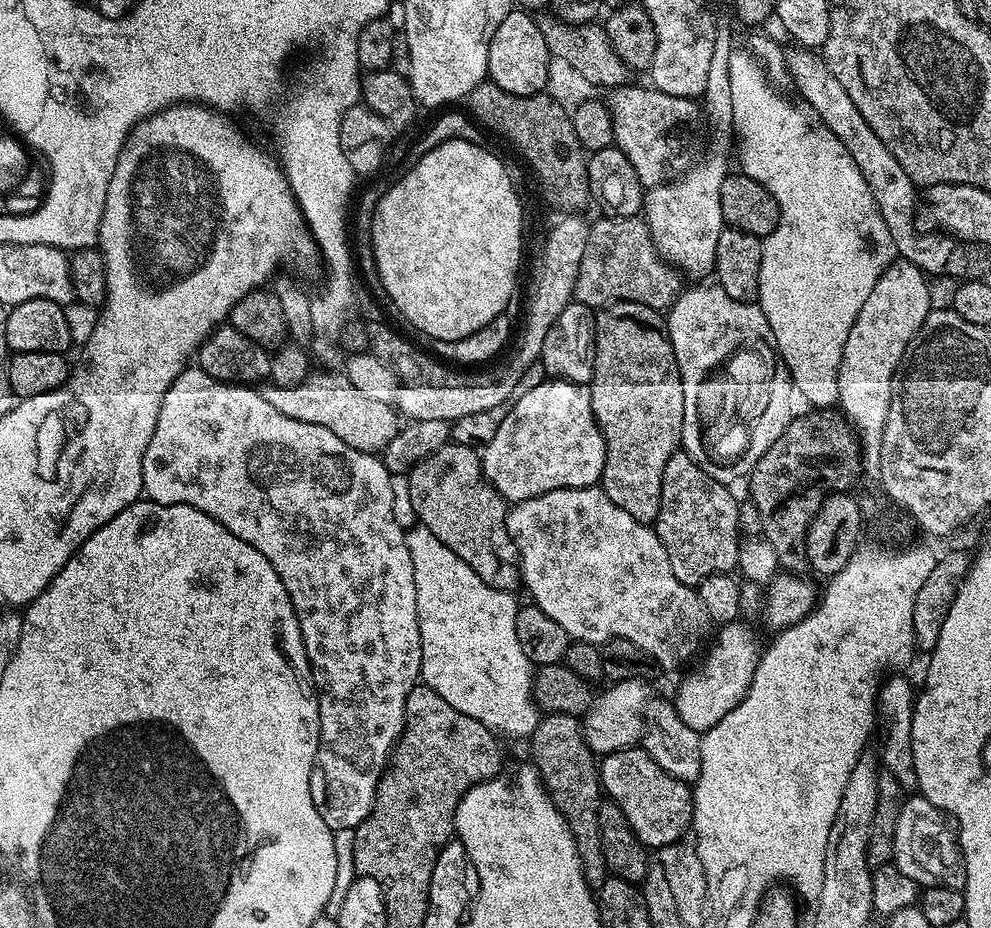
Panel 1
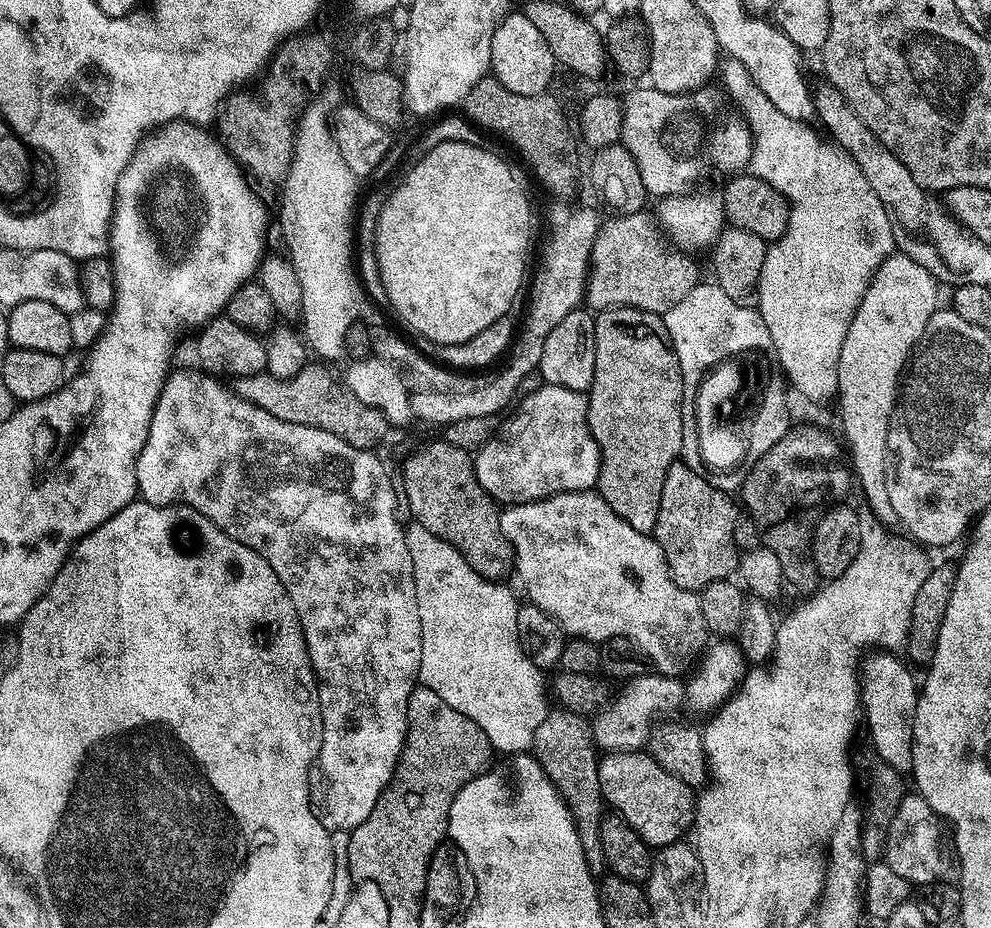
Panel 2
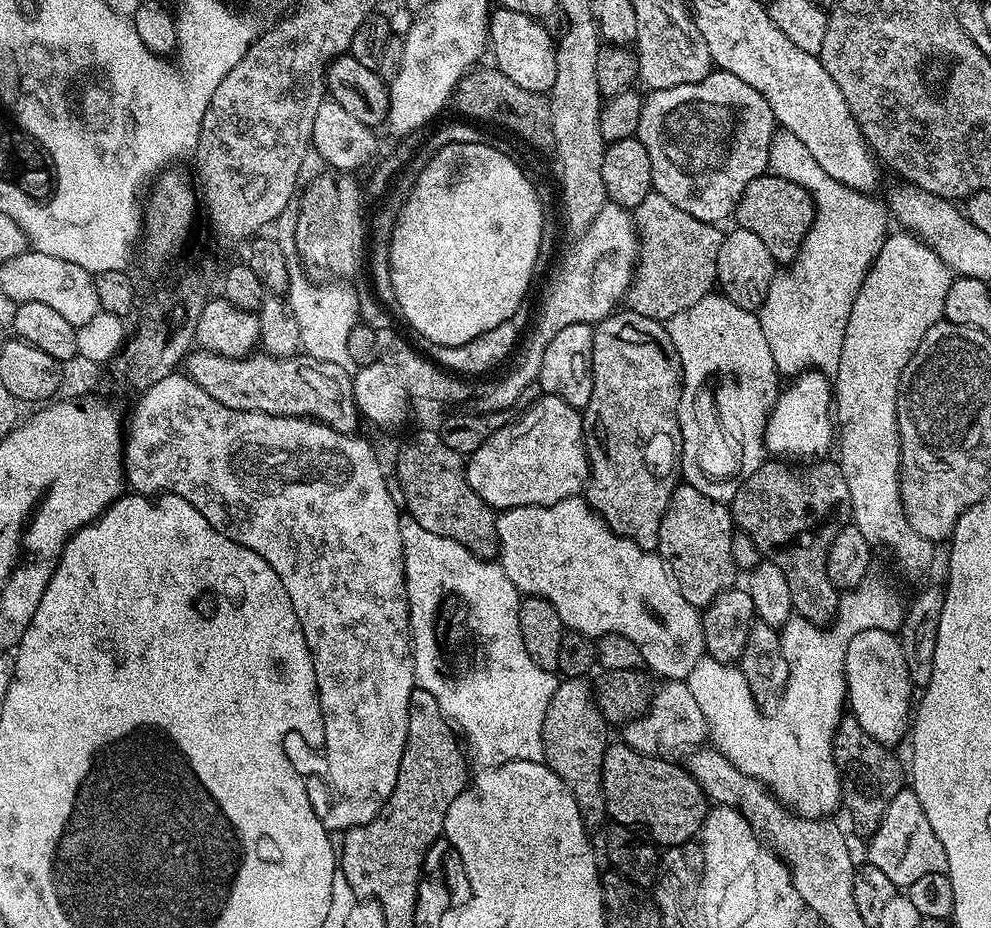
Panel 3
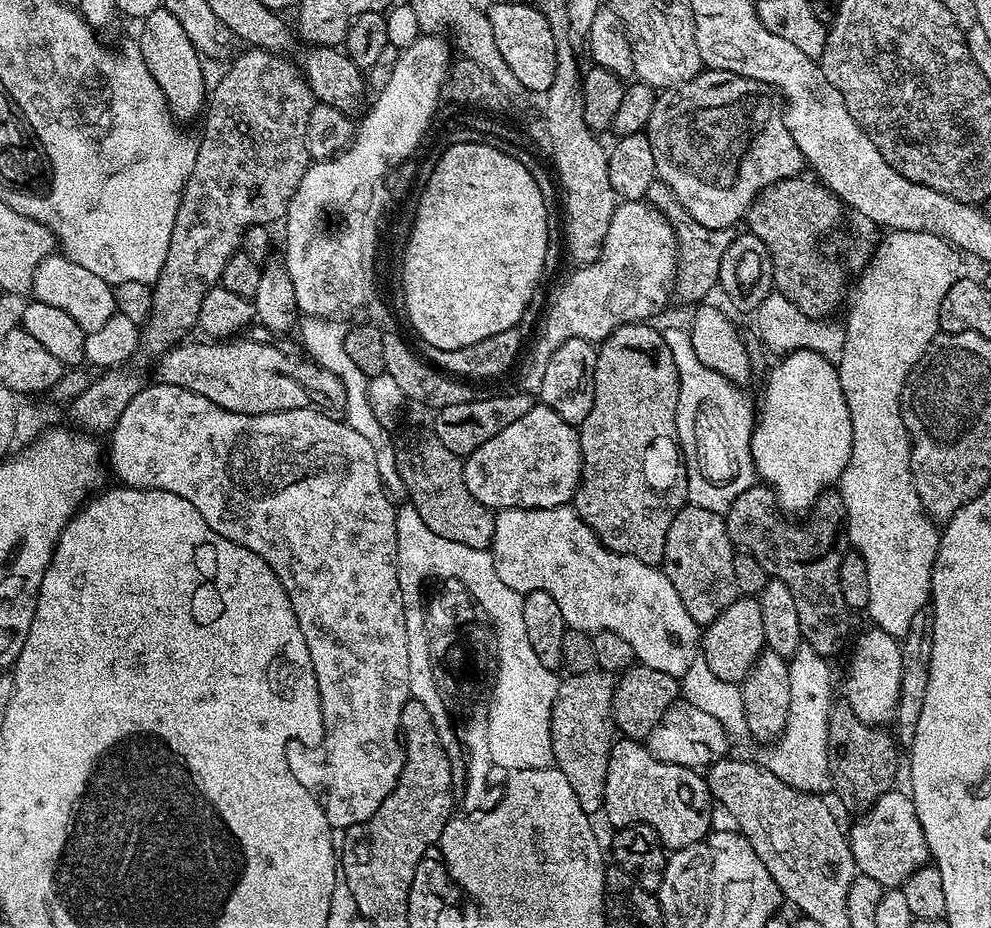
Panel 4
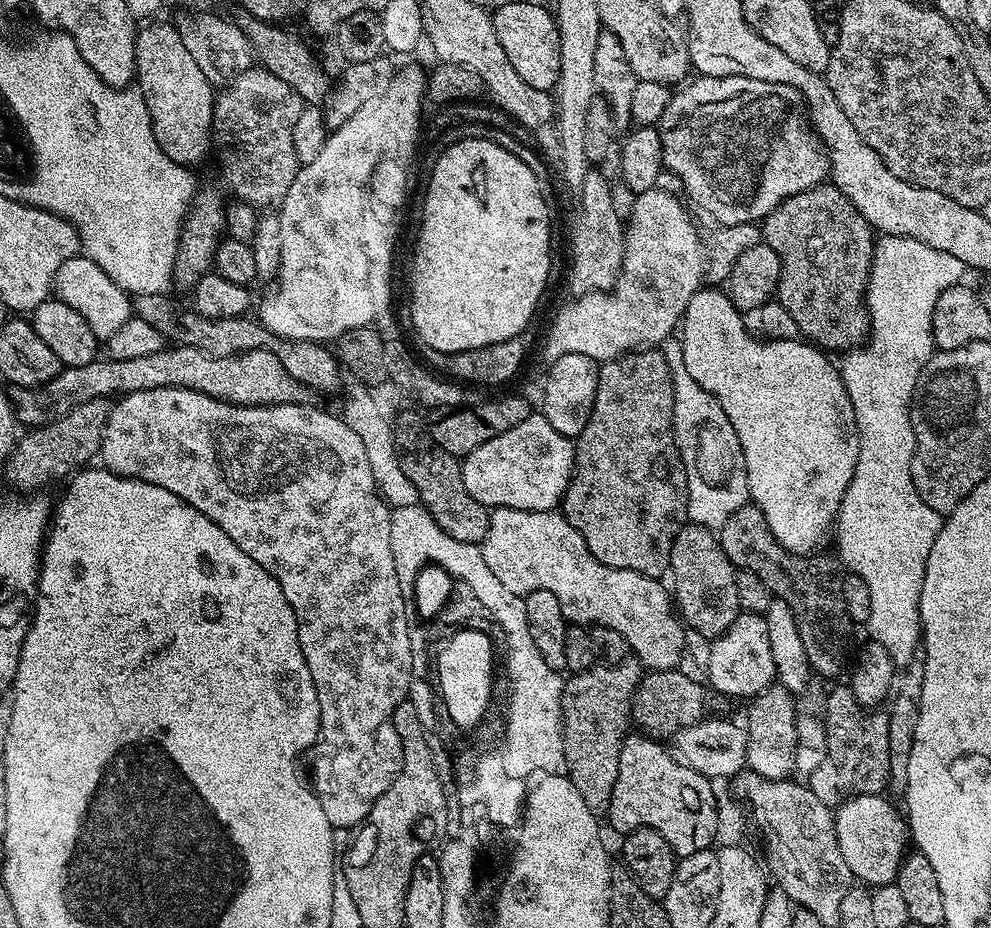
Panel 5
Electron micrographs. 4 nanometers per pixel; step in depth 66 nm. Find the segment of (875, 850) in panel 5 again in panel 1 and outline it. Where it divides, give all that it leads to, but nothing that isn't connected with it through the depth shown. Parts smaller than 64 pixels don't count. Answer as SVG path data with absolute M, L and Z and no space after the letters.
M912 794L905 799L896 815L896 825L890 829L890 840L891 836L891 863L917 886L941 884L947 888L963 889L964 853L960 851L957 833L949 817L935 808L926 797Z

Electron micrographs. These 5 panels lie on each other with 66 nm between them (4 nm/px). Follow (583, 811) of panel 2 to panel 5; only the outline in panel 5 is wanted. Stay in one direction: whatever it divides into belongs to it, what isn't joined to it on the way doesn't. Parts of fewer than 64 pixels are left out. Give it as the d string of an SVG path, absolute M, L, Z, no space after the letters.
M629 658L618 665L597 663L585 672L569 675L564 682L564 772L568 780L574 782L574 790L582 794L586 806L590 806L598 818L607 813L610 794L614 794L618 754L630 732L633 696L641 677L641 665Z

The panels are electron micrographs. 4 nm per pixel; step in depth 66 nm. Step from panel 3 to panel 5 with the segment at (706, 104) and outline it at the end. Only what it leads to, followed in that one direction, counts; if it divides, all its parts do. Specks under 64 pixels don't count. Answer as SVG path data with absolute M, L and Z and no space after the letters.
M697 75L695 79L689 79L673 91L662 113L658 125L662 158L665 169L681 179L683 195L688 195L706 215L713 216L718 225L756 224L786 198L815 188L829 179L828 153L806 119L798 89L789 84L762 82L745 76Z

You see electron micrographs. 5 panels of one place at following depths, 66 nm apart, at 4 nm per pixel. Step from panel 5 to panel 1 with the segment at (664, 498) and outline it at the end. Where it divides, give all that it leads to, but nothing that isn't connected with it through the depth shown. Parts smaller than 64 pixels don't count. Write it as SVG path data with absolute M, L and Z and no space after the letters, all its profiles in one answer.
M619 300L607 307L601 307L596 312L596 347L598 350L594 354L594 374L592 375L590 391L592 393L592 409L594 410L596 425L599 426L600 433L604 436L604 445L606 446L606 458L604 459L604 469L600 475L599 487L604 489L606 498L610 498L610 502L614 502L614 506L620 506L622 510L626 510L626 514L630 514L630 518L634 518L642 524L651 525L660 509L662 474L666 470L666 462L670 462L672 455L681 447L683 426L682 378L678 370L674 346L668 337L665 317L657 309L634 301Z

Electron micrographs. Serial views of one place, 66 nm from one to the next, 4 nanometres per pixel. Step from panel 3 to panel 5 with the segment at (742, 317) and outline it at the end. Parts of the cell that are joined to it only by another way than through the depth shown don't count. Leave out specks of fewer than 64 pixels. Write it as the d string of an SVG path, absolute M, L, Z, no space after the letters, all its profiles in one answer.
M679 339L664 341L662 351L668 369L672 372L674 386L674 438L676 449L680 451L680 461L684 464L688 479L688 520L703 528L719 530L743 504L749 503L746 482L746 462L738 434L726 418L722 406L686 370Z

